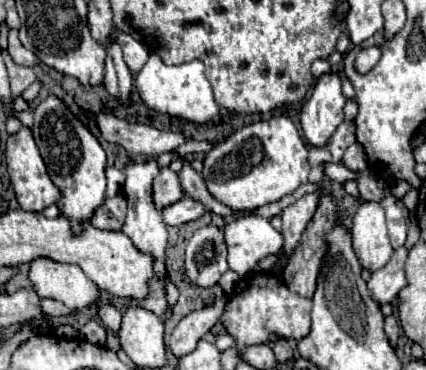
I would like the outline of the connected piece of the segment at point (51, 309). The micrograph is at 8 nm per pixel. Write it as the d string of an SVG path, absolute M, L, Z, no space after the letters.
M43 299L43 301L39 301L39 307L51 319L53 317L61 317L61 315L69 315L69 309L63 303L55 301L55 299Z

